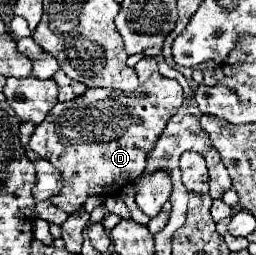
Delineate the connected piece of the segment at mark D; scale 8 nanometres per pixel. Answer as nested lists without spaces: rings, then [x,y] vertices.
[[[144,58],[134,66],[140,86],[134,92],[112,92],[106,88],[88,88],[82,96],[76,96],[74,100],[58,102],[50,114],[44,118],[42,124],[36,126],[30,148],[50,160],[60,172],[62,172],[62,192],[52,198],[52,204],[62,208],[68,214],[74,214],[82,208],[86,198],[90,196],[110,196],[120,192],[126,184],[132,184],[136,176],[146,166],[146,154],[154,148],[154,142],[158,140],[160,132],[164,130],[170,116],[176,114],[176,110],[182,106],[182,86],[176,80],[164,78],[158,72],[158,60],[156,58]]]

